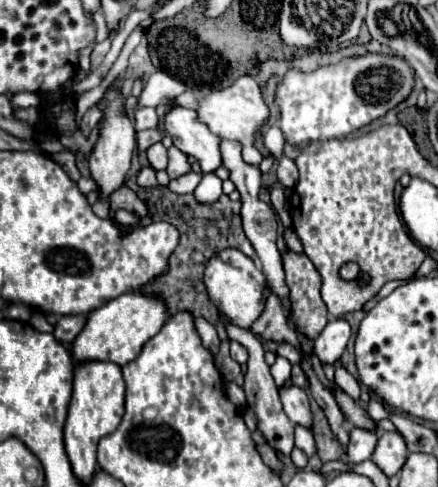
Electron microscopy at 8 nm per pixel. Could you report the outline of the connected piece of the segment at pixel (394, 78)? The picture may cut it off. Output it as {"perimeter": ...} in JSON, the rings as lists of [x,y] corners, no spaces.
{"perimeter":[[[354,55],[332,65],[322,65],[310,73],[292,67],[276,87],[280,131],[284,141],[292,147],[338,139],[384,117],[390,109],[406,101],[412,89],[414,71],[400,55]]]}

